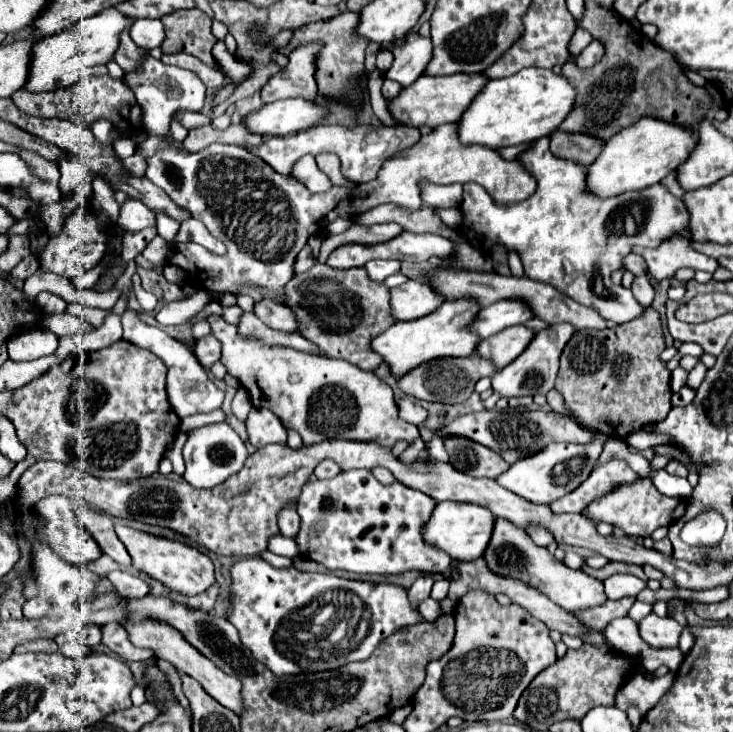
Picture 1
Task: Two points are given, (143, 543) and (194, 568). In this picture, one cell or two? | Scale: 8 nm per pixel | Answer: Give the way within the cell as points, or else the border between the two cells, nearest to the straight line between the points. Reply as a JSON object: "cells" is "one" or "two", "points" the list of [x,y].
{"cells":"one","points":[[163,560]]}

